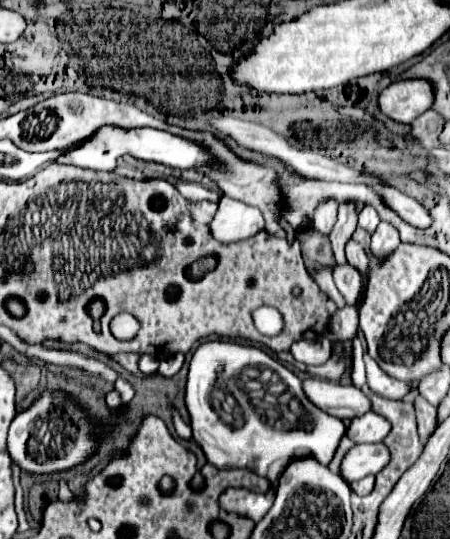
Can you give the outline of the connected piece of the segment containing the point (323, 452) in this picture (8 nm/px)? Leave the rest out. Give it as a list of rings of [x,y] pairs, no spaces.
[[[209,341],[199,345],[189,363],[185,385],[185,407],[191,417],[189,425],[193,429],[193,439],[203,449],[207,463],[211,463],[217,469],[249,469],[261,477],[267,477],[269,465],[279,459],[313,455],[323,465],[327,465],[339,445],[339,439],[345,435],[343,421],[323,413],[321,409],[315,409],[311,401],[299,399],[307,415],[307,421],[291,427],[267,425],[255,413],[255,379],[241,381],[239,377],[241,371],[249,365],[251,369],[263,367],[277,373],[281,383],[295,399],[297,395],[303,395],[301,381],[279,361],[275,361],[257,347],[227,341]]]

